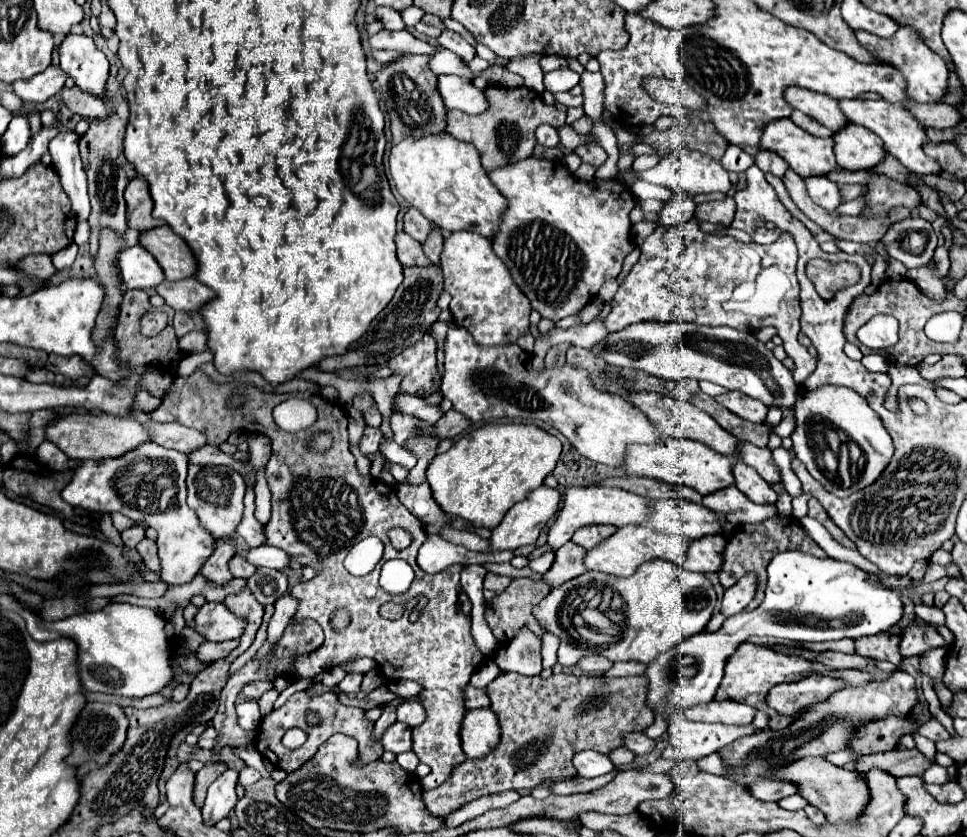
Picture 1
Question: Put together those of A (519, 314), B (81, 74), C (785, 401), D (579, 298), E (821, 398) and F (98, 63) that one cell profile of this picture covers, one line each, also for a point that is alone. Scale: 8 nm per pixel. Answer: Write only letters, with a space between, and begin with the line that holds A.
A
B F
C
D
E

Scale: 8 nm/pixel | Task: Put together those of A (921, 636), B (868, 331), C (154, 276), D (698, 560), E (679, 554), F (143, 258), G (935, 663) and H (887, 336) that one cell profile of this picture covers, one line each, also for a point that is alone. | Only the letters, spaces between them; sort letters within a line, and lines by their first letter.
A
B H
C F
D
E
G

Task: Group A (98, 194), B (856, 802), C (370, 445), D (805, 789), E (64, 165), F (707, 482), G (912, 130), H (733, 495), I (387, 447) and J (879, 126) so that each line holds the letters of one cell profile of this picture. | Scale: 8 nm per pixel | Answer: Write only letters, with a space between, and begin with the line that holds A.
A
B D
C
E
F
G J
H
I

